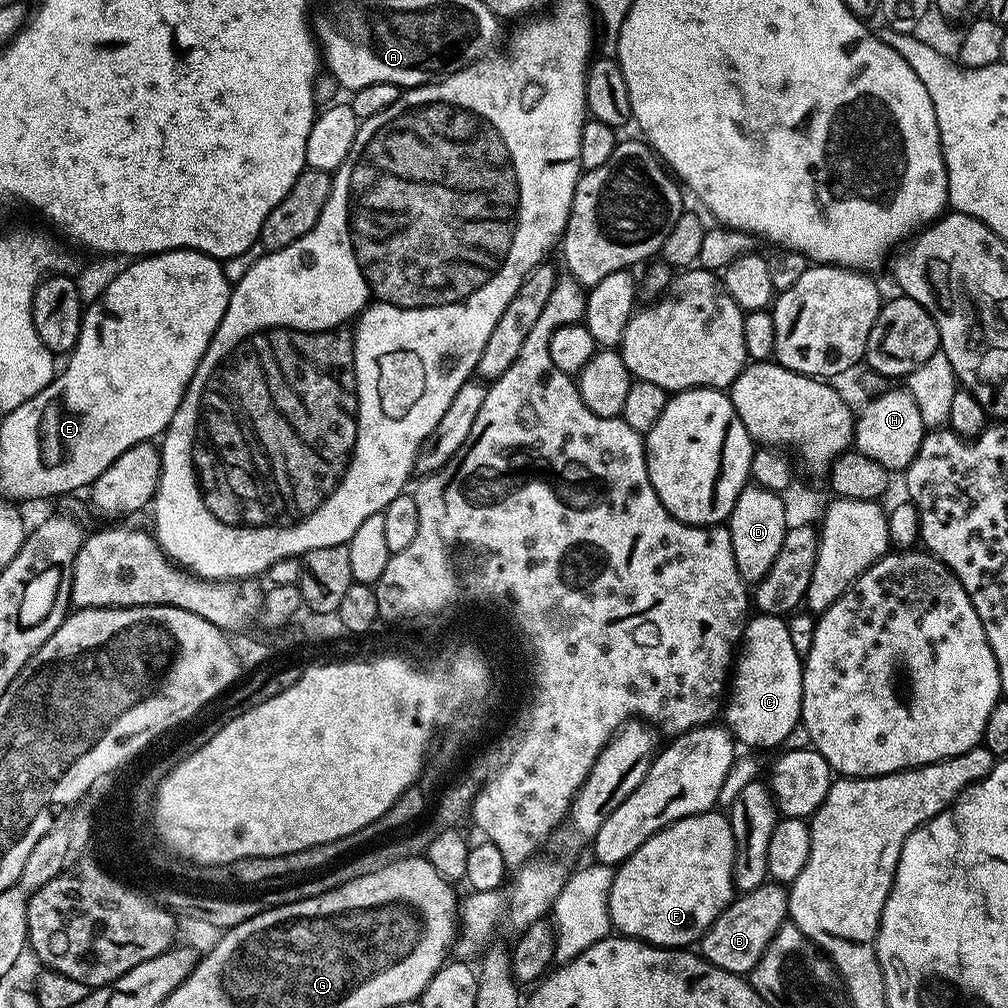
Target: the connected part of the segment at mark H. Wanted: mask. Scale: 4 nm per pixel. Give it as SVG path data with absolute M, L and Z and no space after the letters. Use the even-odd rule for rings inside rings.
M904 386L890 388L873 395L872 401L858 412L854 420L854 448L866 454L866 458L874 458L874 462L886 466L888 472L900 474L907 470L910 462L914 462L926 429L922 410L918 410L918 402L914 402L914 394L910 394Z

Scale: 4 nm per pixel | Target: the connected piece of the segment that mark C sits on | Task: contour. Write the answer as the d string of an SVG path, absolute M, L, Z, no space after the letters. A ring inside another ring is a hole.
M753 615L744 625L742 643L739 645L738 655L734 660L734 671L730 676L730 691L722 708L722 720L728 731L741 745L749 744L752 748L783 745L787 735L794 730L796 724L801 723L803 677L802 658L794 650L794 642L790 642L787 619L783 616Z

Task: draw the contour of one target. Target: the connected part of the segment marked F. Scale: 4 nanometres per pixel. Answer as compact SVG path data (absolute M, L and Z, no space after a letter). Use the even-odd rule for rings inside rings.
M723 811L699 812L663 828L615 869L616 877L608 903L613 929L619 935L631 936L659 948L687 949L695 945L734 899L732 874L735 857L734 834Z

